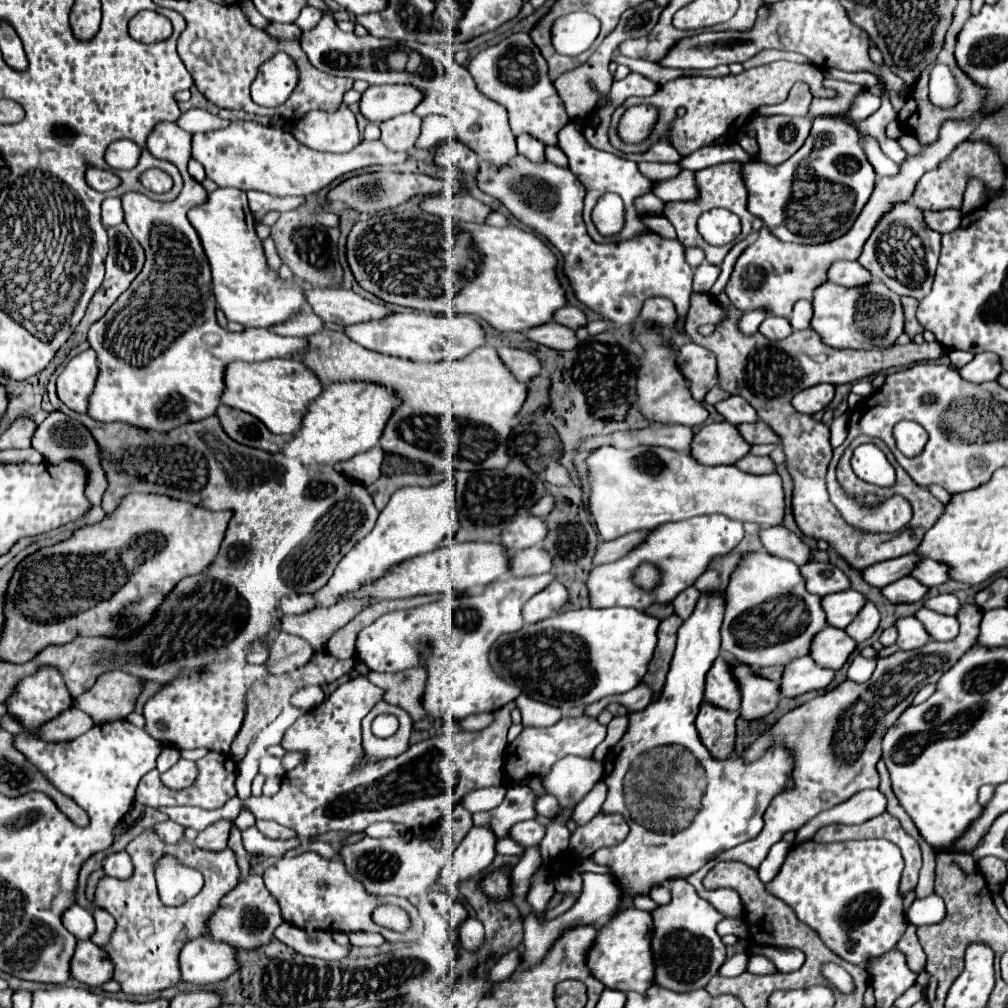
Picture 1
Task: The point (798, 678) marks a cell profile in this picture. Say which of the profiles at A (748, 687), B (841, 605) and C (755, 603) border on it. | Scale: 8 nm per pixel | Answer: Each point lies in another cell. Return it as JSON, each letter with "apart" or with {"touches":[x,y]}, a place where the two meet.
{"A":{"touches":[780,690]},"B":"apart","C":{"touches":[797,658]}}

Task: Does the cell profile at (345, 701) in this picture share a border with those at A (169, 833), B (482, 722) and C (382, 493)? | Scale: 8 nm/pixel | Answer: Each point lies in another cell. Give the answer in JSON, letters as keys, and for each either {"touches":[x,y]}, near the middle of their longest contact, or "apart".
{"A":{"touches":[177,823]},"B":{"touches":[484,728]},"C":"apart"}

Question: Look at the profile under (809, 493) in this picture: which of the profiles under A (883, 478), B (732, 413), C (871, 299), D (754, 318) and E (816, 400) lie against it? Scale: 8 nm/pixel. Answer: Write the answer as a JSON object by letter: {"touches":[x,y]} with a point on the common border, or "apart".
{"A":{"touches":[895,475]},"B":{"touches":[748,403]},"C":{"touches":[846,348]},"D":{"touches":[743,331]},"E":{"touches":[805,389]}}

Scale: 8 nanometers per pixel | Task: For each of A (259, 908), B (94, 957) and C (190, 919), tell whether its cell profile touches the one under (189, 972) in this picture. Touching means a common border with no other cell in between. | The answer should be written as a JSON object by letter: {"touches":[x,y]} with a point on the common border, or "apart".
{"A":{"touches":[223,940]},"B":"apart","C":{"touches":[180,952]}}

